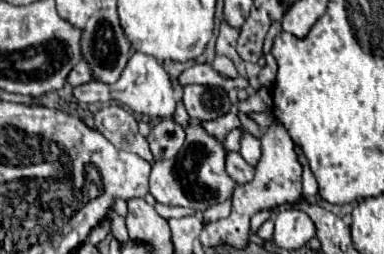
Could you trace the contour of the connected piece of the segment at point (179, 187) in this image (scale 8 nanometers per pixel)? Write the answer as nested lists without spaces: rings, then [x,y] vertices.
[[[189,121],[185,127],[185,145],[169,161],[155,161],[151,169],[149,189],[151,195],[165,205],[181,205],[193,211],[205,211],[213,205],[227,201],[233,195],[235,181],[225,171],[225,147],[223,141],[209,135],[199,121]]]

